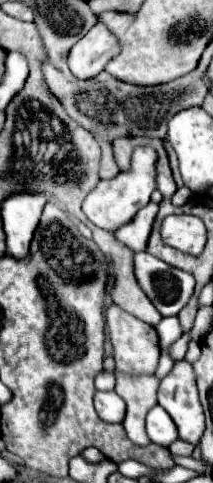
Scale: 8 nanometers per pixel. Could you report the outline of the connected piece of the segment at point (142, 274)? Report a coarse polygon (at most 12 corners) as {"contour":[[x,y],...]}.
{"contour":[[148,252],[134,266],[162,316],[176,316],[194,294],[192,274]]}

